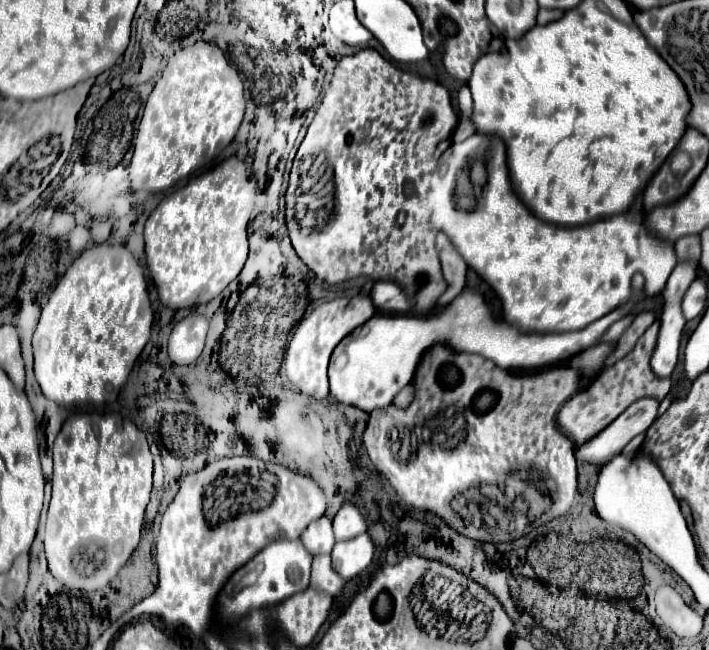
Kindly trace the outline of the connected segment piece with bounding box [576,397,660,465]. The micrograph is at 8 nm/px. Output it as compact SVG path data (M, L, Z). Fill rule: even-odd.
M652 397L632 403L616 421L608 425L608 429L598 433L592 441L576 447L578 463L608 463L624 449L630 439L644 433L652 425L658 413L658 405L660 403Z

